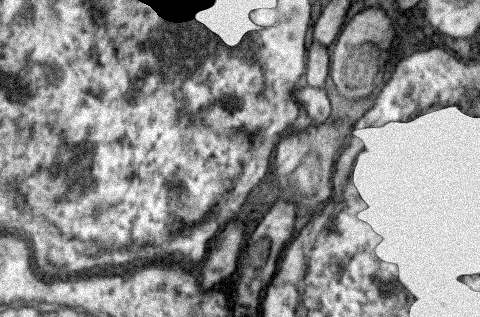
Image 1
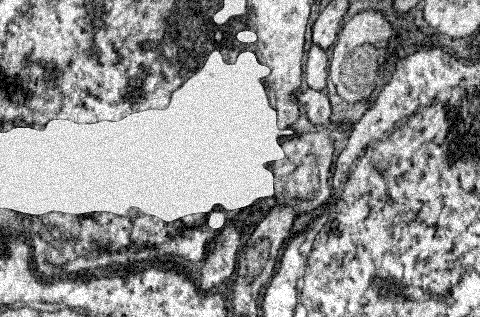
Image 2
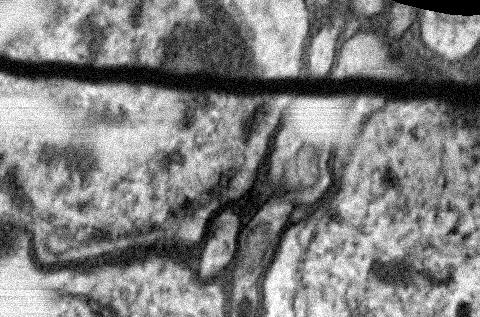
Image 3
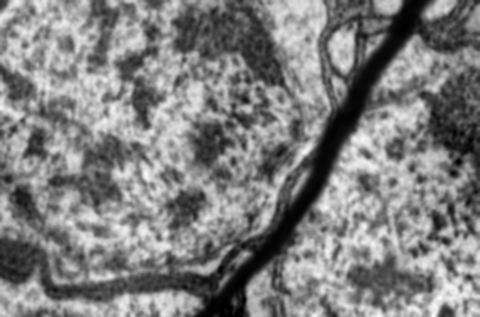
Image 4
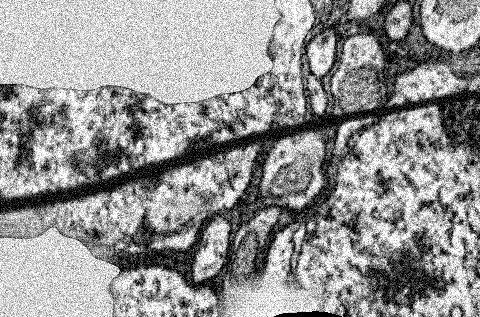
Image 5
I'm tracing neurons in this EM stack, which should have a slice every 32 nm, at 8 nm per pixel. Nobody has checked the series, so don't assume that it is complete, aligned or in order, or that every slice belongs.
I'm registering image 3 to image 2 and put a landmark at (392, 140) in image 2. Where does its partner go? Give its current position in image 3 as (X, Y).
(395, 109)

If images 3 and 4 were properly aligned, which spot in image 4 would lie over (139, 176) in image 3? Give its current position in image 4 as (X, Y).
(163, 217)

